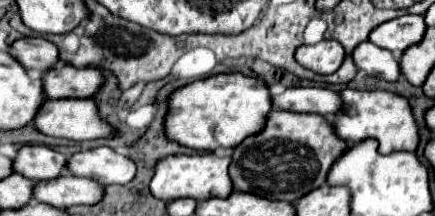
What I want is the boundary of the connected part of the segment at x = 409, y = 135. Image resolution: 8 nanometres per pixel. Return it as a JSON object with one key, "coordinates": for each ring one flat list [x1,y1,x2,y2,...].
{"coordinates":[[345,88,339,92,341,108,333,114,331,126,335,134,345,140,349,146,351,142,359,142,359,138,375,138,379,142,379,152,387,154,393,150,415,150,419,142,417,126,411,114,411,108,405,98,385,92,385,90,353,90]]}

